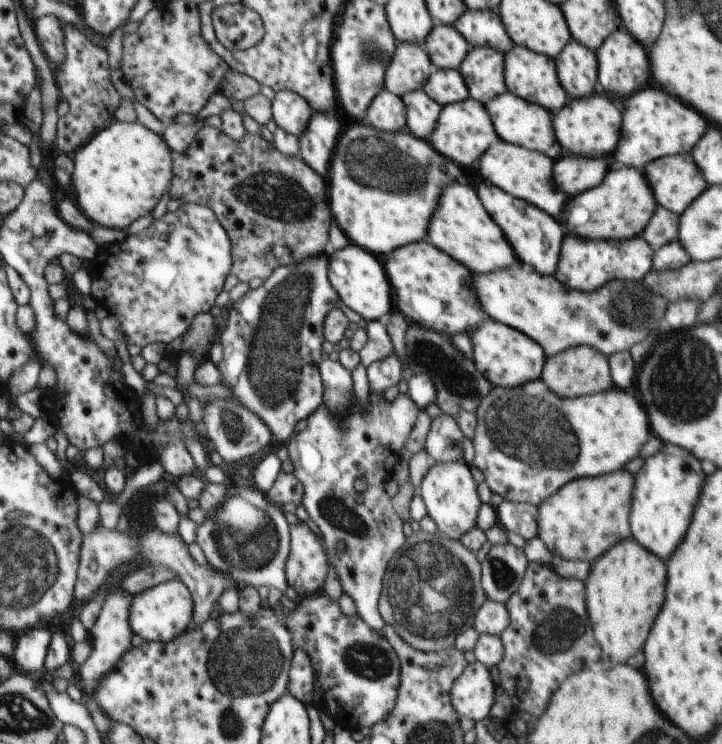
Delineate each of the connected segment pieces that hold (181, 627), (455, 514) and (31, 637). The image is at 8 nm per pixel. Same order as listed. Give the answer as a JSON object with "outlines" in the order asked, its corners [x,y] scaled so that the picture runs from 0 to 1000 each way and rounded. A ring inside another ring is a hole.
{"outlines":[[[[247,778],[224,782],[213,790],[193,796],[186,808],[181,824],[181,841],[186,852],[195,855],[199,862],[238,863],[241,858],[251,856],[266,840],[267,798]]],[[[602,621],[590,642],[584,645],[579,663],[590,677],[593,692],[612,719],[637,726],[645,715],[661,707],[662,685],[668,675],[662,664],[662,652],[647,622]]],[[[62,840],[37,843],[36,851],[24,853],[15,886],[21,899],[37,906],[61,899],[71,858]]]]}

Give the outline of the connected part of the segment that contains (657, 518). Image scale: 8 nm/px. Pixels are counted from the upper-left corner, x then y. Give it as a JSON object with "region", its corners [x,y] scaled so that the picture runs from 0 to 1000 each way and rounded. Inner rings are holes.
{"region":[[[925,603],[893,616],[892,625],[878,638],[878,669],[873,681],[875,723],[914,750],[925,750],[950,718],[972,651],[975,634],[960,610]]]}

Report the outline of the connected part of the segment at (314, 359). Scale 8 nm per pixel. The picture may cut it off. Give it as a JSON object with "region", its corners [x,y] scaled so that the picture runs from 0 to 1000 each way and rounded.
{"region":[[[456,333],[454,337],[446,339],[446,341],[422,345],[418,352],[407,353],[407,358],[384,358],[360,386],[346,388],[332,403],[320,406],[319,422],[316,422],[313,429],[313,442],[306,448],[302,457],[302,461],[307,462],[310,476],[310,481],[307,481],[305,489],[301,491],[302,497],[305,497],[305,505],[307,505],[306,515],[321,524],[321,530],[324,530],[324,535],[327,535],[325,539],[332,540],[332,543],[346,551],[346,554],[352,554],[360,565],[366,565],[366,570],[374,573],[380,586],[389,590],[392,597],[400,595],[402,590],[409,585],[406,582],[407,575],[414,565],[427,562],[439,548],[447,544],[447,513],[440,495],[446,487],[446,462],[450,457],[449,430],[452,430],[452,425],[465,414],[470,399],[454,374],[454,352],[457,352],[454,340],[457,337],[458,335]]]}

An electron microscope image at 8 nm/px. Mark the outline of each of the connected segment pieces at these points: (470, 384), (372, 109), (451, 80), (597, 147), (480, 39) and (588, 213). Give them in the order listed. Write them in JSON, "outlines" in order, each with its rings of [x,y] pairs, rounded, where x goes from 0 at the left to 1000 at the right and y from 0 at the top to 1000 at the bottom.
{"outlines":[[[[568,434],[562,444],[562,492],[575,503],[590,503],[604,519],[604,543],[615,558],[630,560],[637,554],[657,554],[668,535],[683,523],[680,513],[668,503],[655,483],[645,481],[626,462],[618,449],[593,444],[584,437]]],[[[535,118],[512,137],[507,148],[506,165],[535,177],[562,175],[562,142],[557,133]]],[[[629,93],[602,94],[590,109],[587,122],[612,144],[640,137],[650,130],[640,99]]],[[[823,126],[791,133],[778,148],[766,153],[767,183],[787,208],[828,212],[853,202],[856,188],[861,185],[861,157],[859,148],[839,129]]],[[[647,11],[627,36],[652,63],[677,62],[697,73],[712,65],[690,15]]],[[[863,223],[856,228],[843,227],[828,250],[789,265],[773,297],[783,310],[792,312],[795,317],[860,324],[886,317],[911,278],[911,272],[906,269],[906,255],[900,253],[891,228]]]]}

